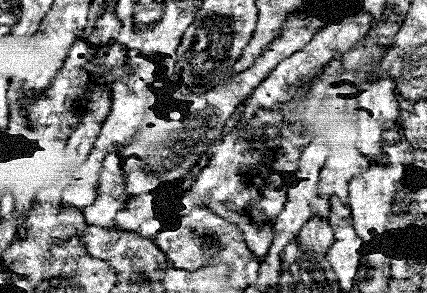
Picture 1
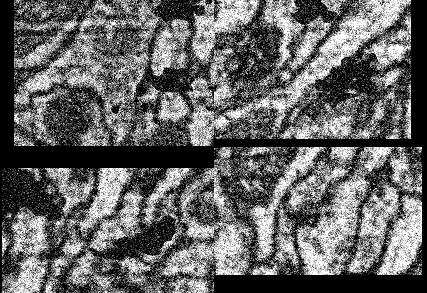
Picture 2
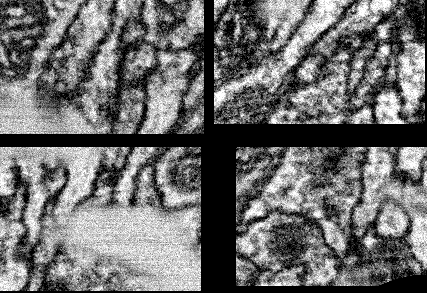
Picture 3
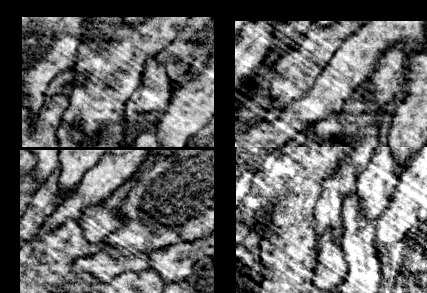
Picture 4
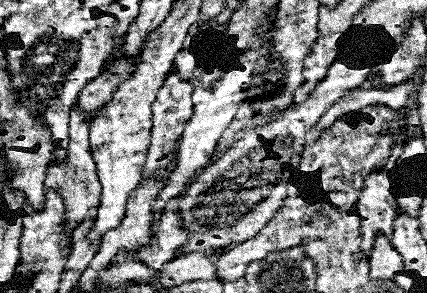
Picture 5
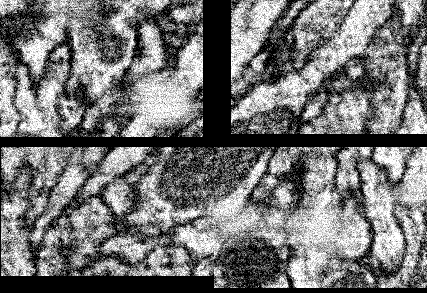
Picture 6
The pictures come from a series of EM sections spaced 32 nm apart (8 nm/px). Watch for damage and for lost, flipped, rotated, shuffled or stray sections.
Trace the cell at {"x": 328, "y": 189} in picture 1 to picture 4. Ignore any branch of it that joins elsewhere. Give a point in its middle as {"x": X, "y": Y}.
{"x": 375, "y": 185}

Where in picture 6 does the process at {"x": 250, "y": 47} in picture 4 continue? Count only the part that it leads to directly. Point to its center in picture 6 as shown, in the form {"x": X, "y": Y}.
{"x": 249, "y": 26}

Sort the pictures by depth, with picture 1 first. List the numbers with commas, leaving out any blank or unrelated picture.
1, 3, 2, 5, 4, 6

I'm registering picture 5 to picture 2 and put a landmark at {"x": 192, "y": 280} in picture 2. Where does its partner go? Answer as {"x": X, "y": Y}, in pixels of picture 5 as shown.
{"x": 204, "y": 283}

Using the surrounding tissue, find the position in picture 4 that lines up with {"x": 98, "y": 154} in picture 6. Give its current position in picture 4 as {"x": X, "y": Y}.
{"x": 76, "y": 174}

